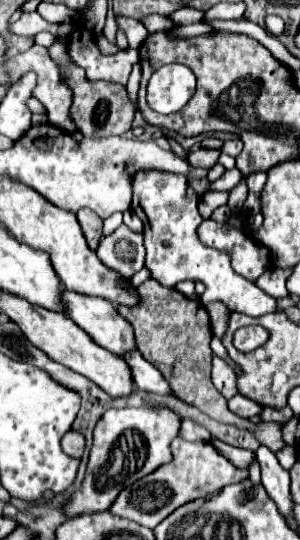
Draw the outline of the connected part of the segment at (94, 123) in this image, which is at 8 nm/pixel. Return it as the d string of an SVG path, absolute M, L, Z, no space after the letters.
M56 36L54 44L48 48L50 56L62 64L64 72L68 74L68 84L74 90L74 104L72 104L72 118L76 120L80 132L84 136L116 136L116 134L124 134L126 130L130 130L136 108L134 102L128 98L128 90L126 86L120 84L112 84L112 82L90 82L84 76L84 70L78 66L70 66L66 60L66 50L64 50L64 36Z

